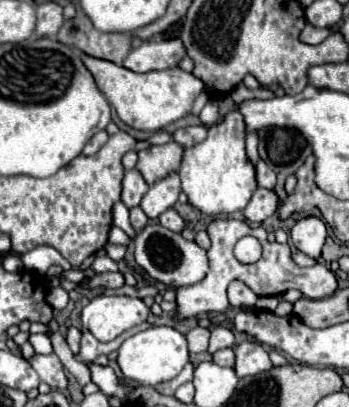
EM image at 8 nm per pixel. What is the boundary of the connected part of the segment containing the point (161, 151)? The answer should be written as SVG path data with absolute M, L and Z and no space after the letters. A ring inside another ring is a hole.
M169 141L167 145L155 145L145 151L139 151L139 163L137 169L145 177L149 185L155 181L177 173L183 159L183 147L175 141Z

